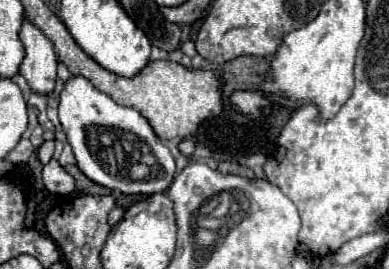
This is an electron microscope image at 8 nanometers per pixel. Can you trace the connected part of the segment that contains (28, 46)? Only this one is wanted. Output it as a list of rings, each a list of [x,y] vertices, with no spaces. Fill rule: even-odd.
[[[27,19],[21,25],[21,41],[25,45],[25,59],[21,63],[21,75],[37,95],[49,95],[57,81],[57,55],[53,43]]]

